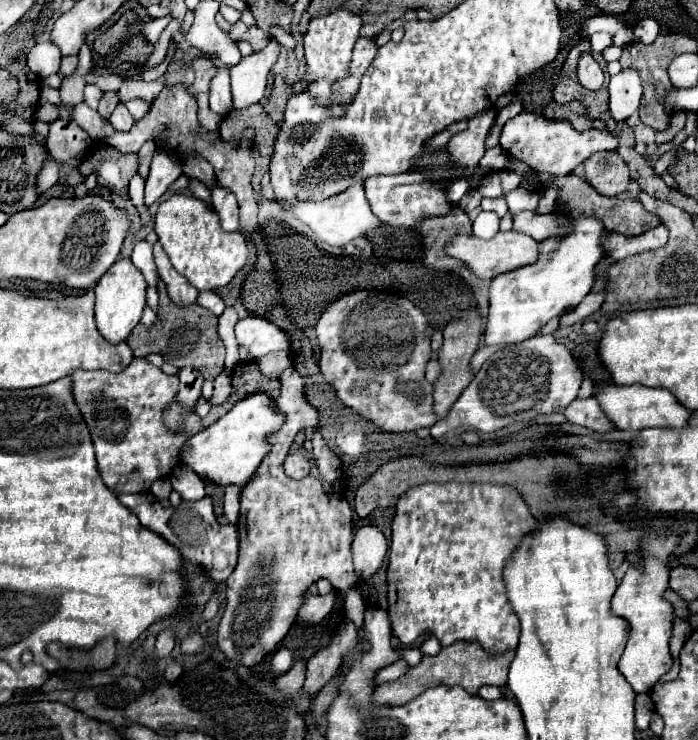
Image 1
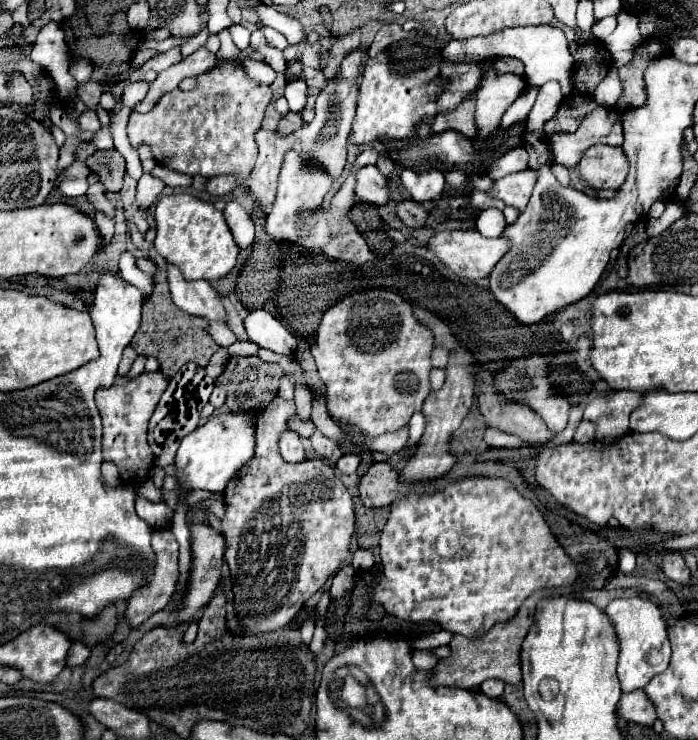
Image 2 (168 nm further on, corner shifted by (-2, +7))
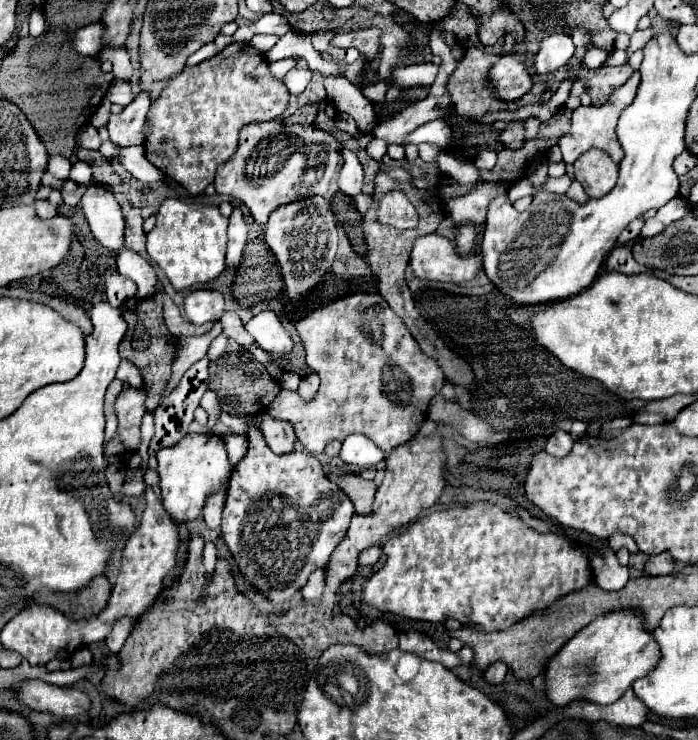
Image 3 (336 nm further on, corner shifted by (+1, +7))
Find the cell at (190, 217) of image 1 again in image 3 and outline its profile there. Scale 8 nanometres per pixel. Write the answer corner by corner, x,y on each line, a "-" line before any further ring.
165,198
161,202
157,212
157,224
147,234
147,254
165,272
167,280
175,290
187,290
195,284
215,280
225,270
225,250
227,250
227,218
219,214
217,206
185,204
177,198

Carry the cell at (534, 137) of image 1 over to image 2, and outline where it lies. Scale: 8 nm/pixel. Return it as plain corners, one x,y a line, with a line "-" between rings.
598,106
586,114
574,134
554,134
548,138
548,144
556,162
566,168
576,166
582,154
594,144
622,146
620,112
614,108

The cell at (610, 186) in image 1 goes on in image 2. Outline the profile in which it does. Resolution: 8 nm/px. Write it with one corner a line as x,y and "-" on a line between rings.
590,146
578,164
580,176
592,188
616,190
626,180
628,162
622,148
616,146

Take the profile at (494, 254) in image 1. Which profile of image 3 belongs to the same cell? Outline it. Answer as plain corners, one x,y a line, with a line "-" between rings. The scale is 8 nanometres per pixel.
439,234
421,236
411,250
411,268
419,278
459,284
473,280
481,266
481,254
461,256
449,238

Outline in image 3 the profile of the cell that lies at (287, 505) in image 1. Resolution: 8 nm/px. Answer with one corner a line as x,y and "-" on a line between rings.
257,426
249,428
247,440
249,450
245,458
233,468
229,478
221,536
233,554
233,560
245,582
253,586
273,608
281,608
307,584
311,572
317,568
327,568
333,550
345,538
349,520
355,510
343,490
327,478
321,462
315,456
273,454
267,448
267,442
263,440
263,434

